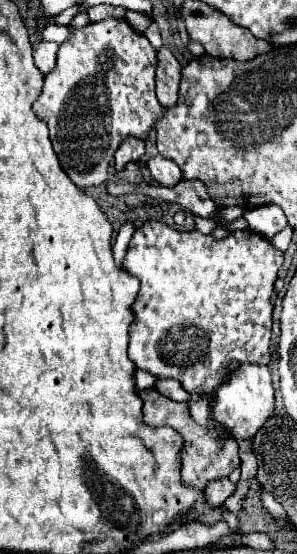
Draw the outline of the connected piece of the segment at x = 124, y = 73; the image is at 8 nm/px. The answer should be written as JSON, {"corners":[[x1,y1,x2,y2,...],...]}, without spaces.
{"corners":[[104,18,100,22,88,24,70,34,60,44,58,64,44,78,44,90,34,102,34,114,44,120,50,128,52,146,60,158,64,172,78,188,104,184,108,178,108,166,114,152,126,138,148,140,150,130,164,116,164,108,156,98,154,74,156,74,156,50,152,44,138,34,124,18]]}

